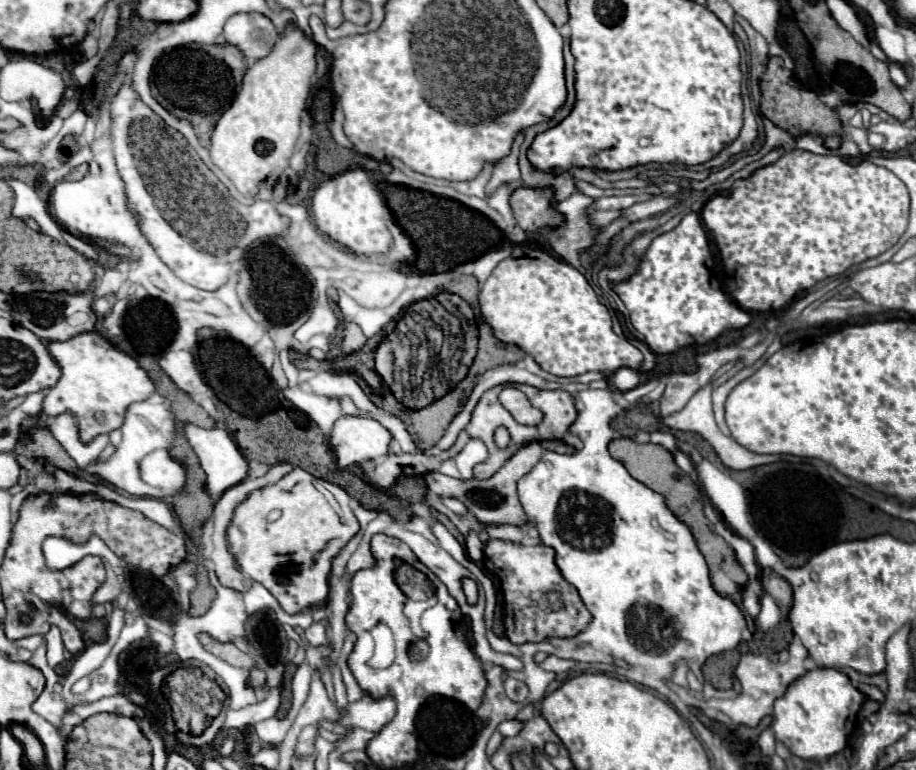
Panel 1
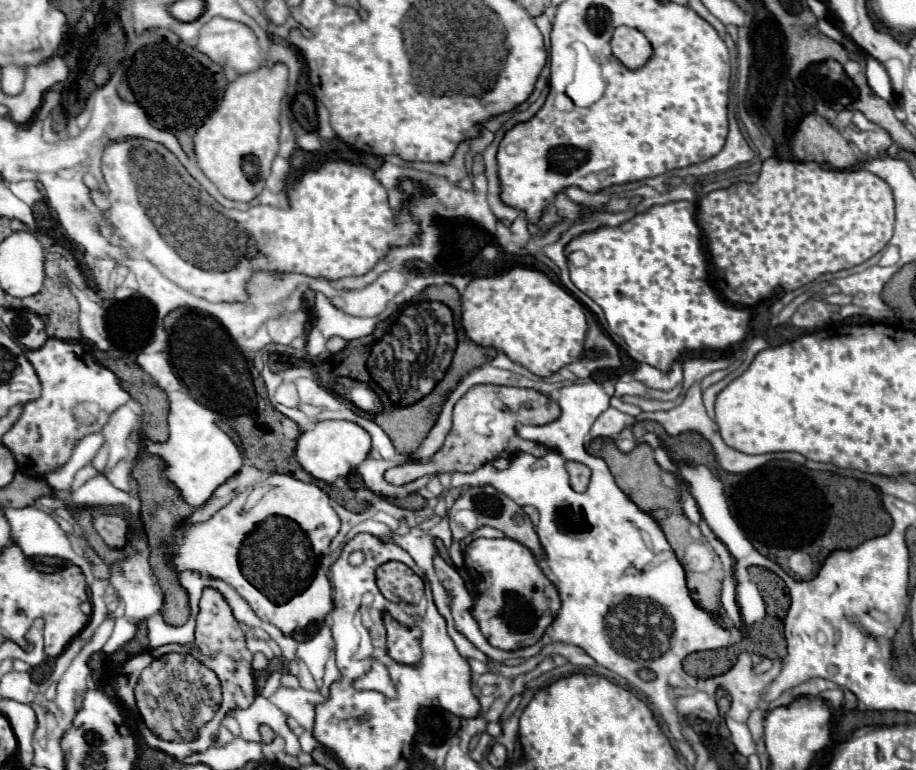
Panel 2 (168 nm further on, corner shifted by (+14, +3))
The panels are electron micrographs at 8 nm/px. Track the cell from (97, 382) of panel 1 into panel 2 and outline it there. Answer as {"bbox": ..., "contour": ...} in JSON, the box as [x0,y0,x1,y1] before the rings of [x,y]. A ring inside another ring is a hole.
{"bbox":[2,338,132,476],"contour":[[[48,338],[42,348],[28,350],[26,356],[42,382],[42,394],[40,398],[24,404],[22,416],[4,434],[2,444],[14,454],[22,472],[30,476],[44,476],[70,458],[80,438],[100,432],[110,414],[132,396],[122,388],[116,374],[98,364],[80,342]]]}

